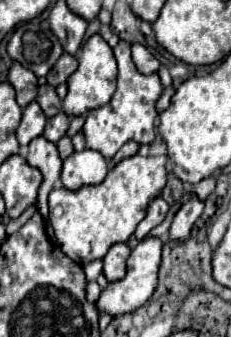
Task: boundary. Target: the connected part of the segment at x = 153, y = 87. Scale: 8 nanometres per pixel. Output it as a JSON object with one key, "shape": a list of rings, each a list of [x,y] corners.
{"shape":[[[119,41],[119,45],[113,49],[115,51],[115,59],[119,65],[119,77],[117,77],[117,91],[113,93],[111,101],[103,107],[97,107],[93,111],[89,111],[85,125],[83,125],[83,133],[87,139],[87,147],[89,149],[97,149],[101,151],[101,155],[111,161],[113,155],[119,151],[119,147],[123,147],[127,141],[137,141],[141,145],[153,143],[155,141],[155,101],[161,97],[163,93],[163,85],[157,73],[153,75],[141,75],[131,59],[131,43],[127,41]]]}

